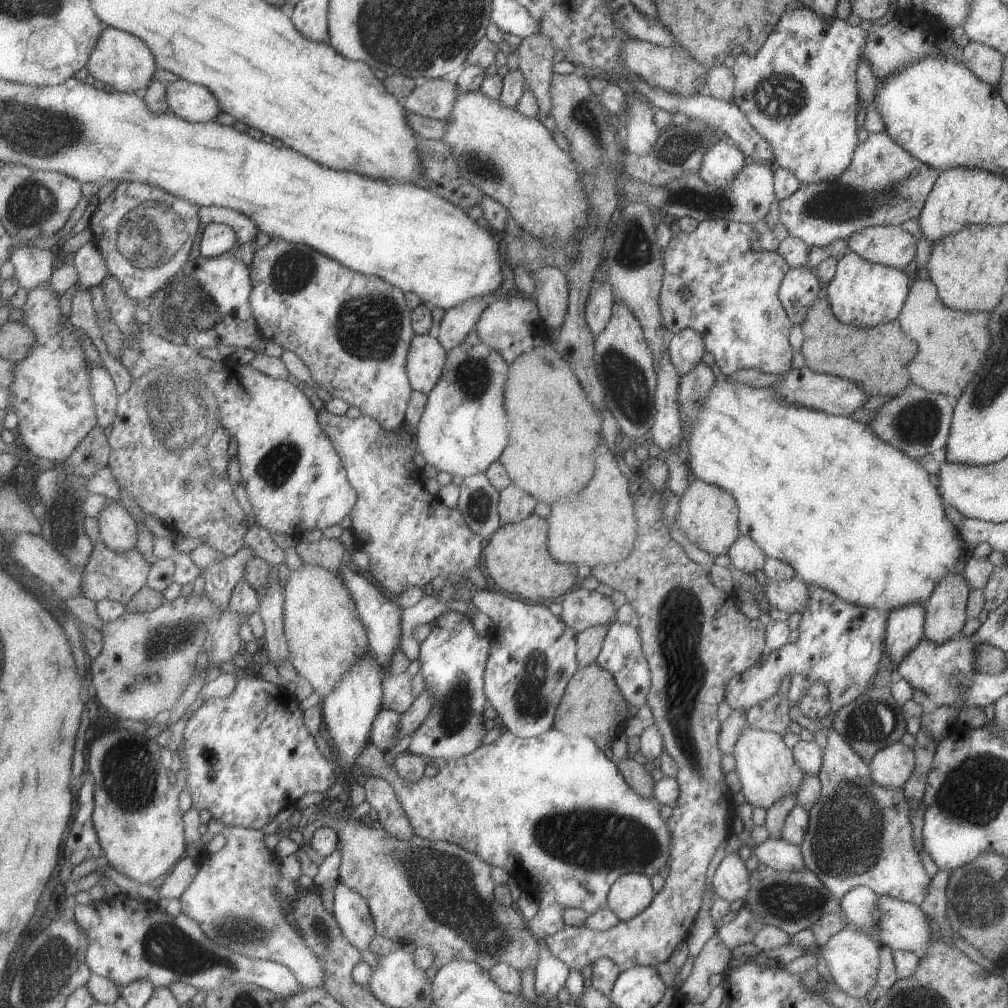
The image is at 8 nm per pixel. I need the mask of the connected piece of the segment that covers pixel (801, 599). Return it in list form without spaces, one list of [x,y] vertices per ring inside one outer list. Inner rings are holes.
[[[799,577],[779,582],[765,582],[765,598],[773,609],[781,610],[792,618],[797,618],[807,606],[807,583]]]

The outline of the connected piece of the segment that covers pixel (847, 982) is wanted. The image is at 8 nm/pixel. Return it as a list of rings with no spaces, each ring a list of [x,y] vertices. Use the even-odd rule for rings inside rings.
[[[847,925],[843,930],[835,932],[825,942],[820,948],[820,956],[823,957],[835,985],[853,998],[865,998],[868,992],[871,992],[873,986],[877,984],[879,947],[875,944],[875,940],[871,940],[867,934],[853,930]]]

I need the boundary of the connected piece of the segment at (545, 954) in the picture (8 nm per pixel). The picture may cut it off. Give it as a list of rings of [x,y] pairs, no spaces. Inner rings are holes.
[[[540,939],[541,956],[539,966],[536,968],[536,989],[540,996],[553,1002],[554,996],[561,992],[567,984],[571,967],[561,962],[547,944],[546,939]]]

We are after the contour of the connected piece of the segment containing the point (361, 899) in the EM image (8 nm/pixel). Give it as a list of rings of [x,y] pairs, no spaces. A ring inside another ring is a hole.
[[[339,882],[335,891],[335,914],[349,942],[359,950],[370,950],[377,935],[376,922],[364,895]]]

